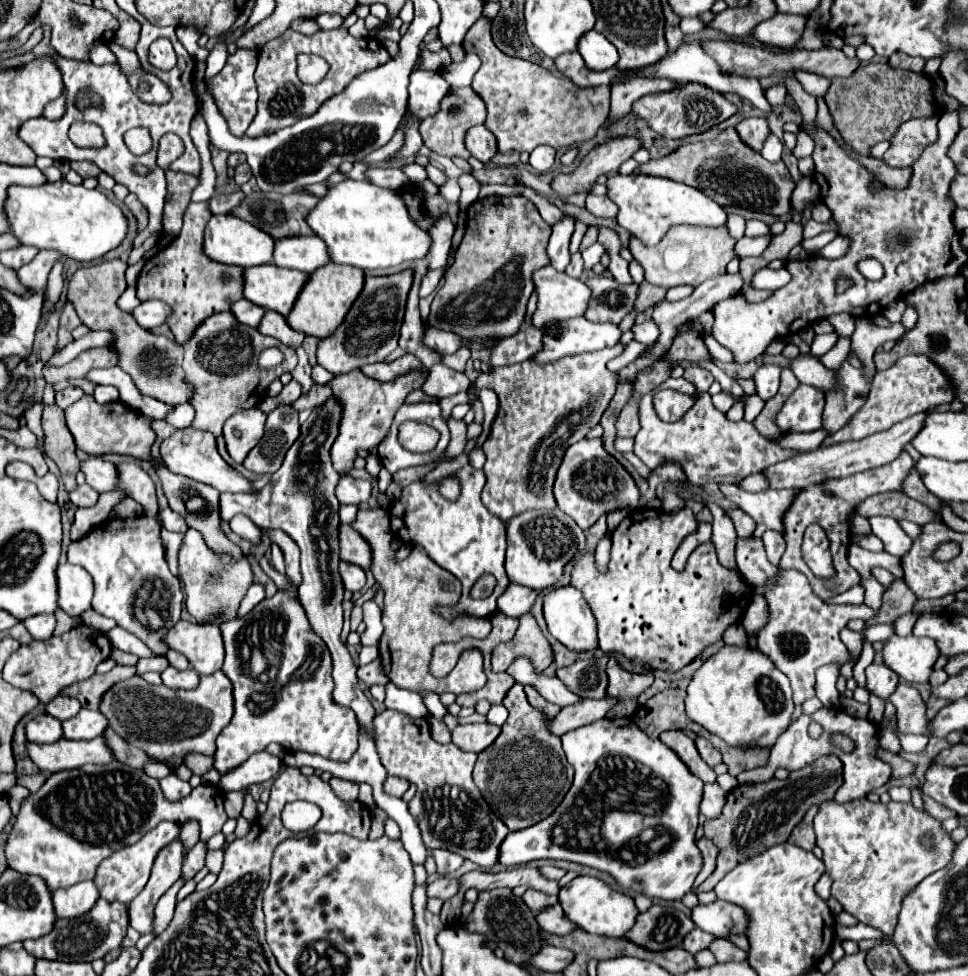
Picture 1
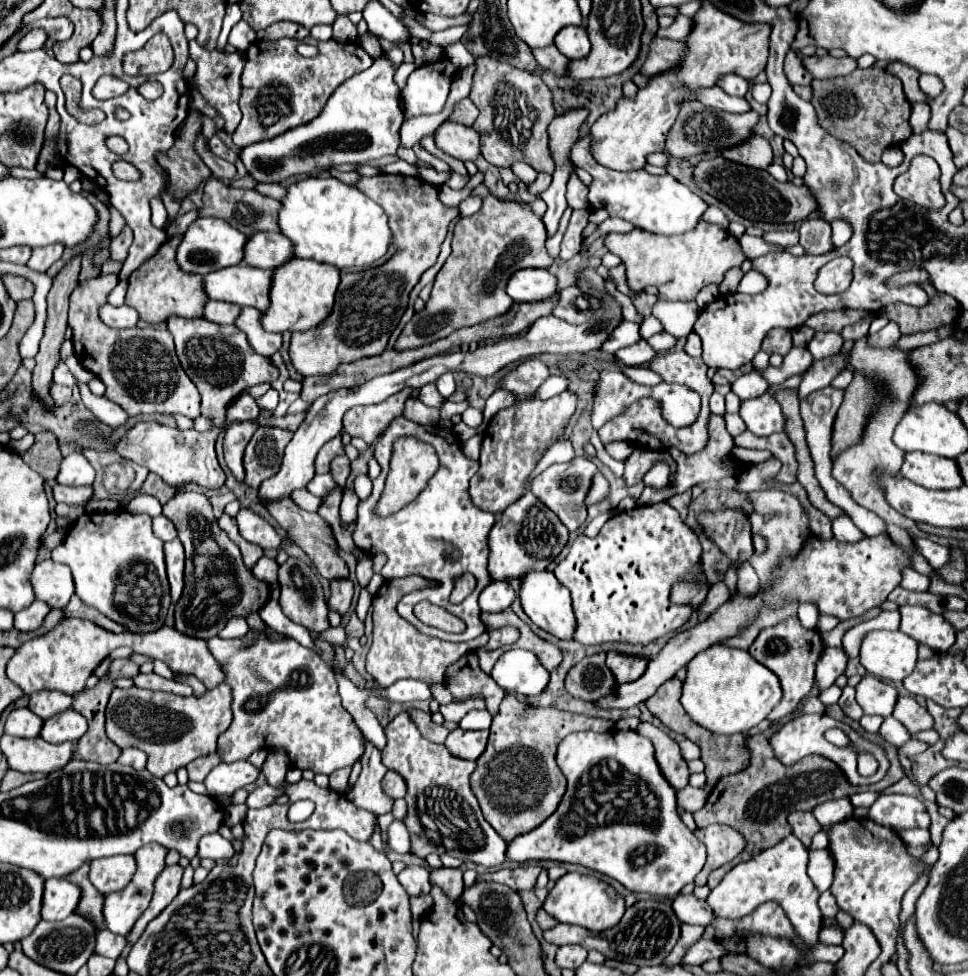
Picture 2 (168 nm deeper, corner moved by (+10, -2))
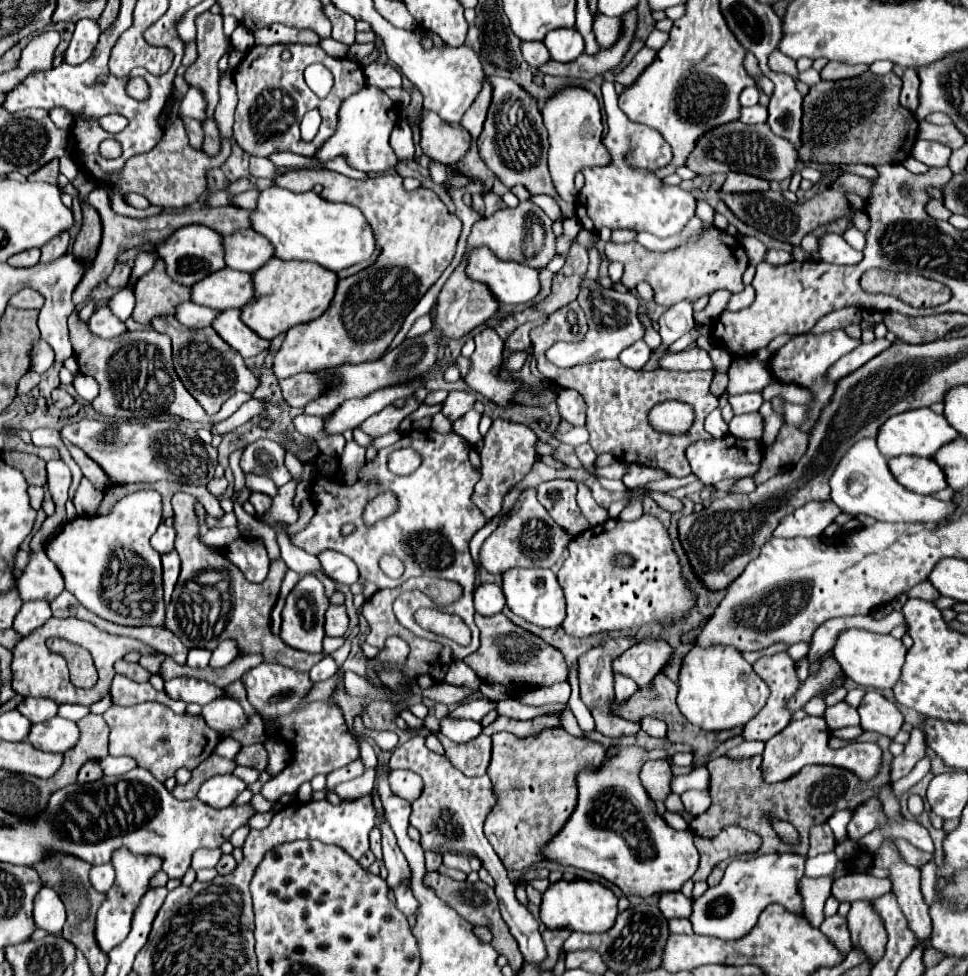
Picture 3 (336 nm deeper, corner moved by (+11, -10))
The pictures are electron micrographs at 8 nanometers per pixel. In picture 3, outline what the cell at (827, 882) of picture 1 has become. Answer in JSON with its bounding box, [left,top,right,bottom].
[805,852,837,878]

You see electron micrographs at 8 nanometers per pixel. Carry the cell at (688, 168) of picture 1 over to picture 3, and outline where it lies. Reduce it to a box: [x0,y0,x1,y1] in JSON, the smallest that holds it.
[721,174,873,262]

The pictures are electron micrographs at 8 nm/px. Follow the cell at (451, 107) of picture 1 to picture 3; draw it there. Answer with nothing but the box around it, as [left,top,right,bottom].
[461,84,493,138]

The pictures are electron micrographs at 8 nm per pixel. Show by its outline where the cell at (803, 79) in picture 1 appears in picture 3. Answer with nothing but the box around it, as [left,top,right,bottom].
[769,50,799,78]

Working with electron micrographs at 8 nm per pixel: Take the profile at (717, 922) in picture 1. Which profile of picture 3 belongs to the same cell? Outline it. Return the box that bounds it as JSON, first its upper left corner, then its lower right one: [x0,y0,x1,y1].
[659,892,691,918]

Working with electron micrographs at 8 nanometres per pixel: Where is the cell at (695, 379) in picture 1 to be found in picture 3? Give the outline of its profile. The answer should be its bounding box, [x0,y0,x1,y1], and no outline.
[531,302,717,478]

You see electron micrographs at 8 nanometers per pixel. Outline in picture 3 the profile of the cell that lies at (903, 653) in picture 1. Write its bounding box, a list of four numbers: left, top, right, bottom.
[831,628,907,688]

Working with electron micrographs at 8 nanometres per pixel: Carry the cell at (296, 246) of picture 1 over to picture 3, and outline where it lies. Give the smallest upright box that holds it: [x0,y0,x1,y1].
[223,230,273,274]

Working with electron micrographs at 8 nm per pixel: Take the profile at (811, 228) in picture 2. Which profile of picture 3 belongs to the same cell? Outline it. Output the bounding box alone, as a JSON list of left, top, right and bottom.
[811,234,861,264]

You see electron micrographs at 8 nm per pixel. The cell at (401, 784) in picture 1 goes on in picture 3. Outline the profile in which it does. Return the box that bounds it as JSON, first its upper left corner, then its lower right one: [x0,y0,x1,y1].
[389,770,421,802]

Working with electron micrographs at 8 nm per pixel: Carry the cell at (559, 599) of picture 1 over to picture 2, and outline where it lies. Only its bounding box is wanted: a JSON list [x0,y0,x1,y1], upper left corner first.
[520,570,576,640]

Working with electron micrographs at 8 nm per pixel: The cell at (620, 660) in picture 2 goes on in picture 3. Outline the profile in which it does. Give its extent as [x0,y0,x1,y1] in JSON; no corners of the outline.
[613,638,671,686]

